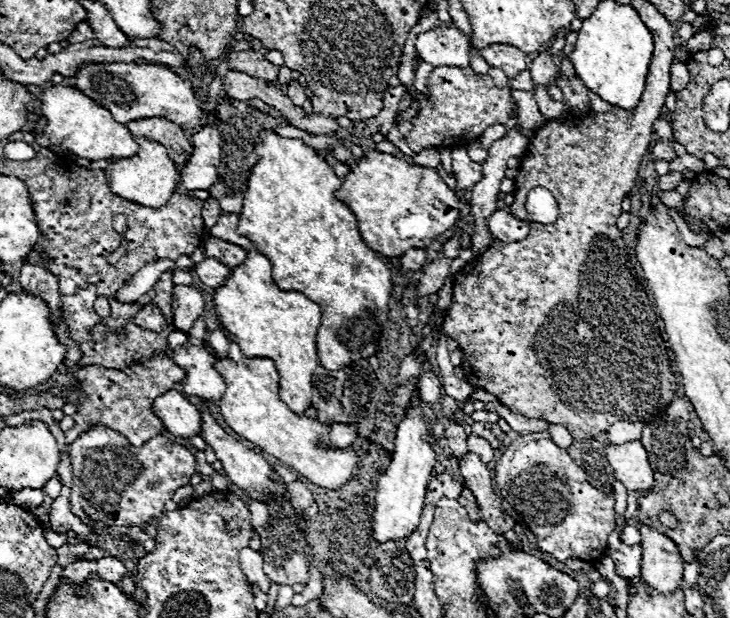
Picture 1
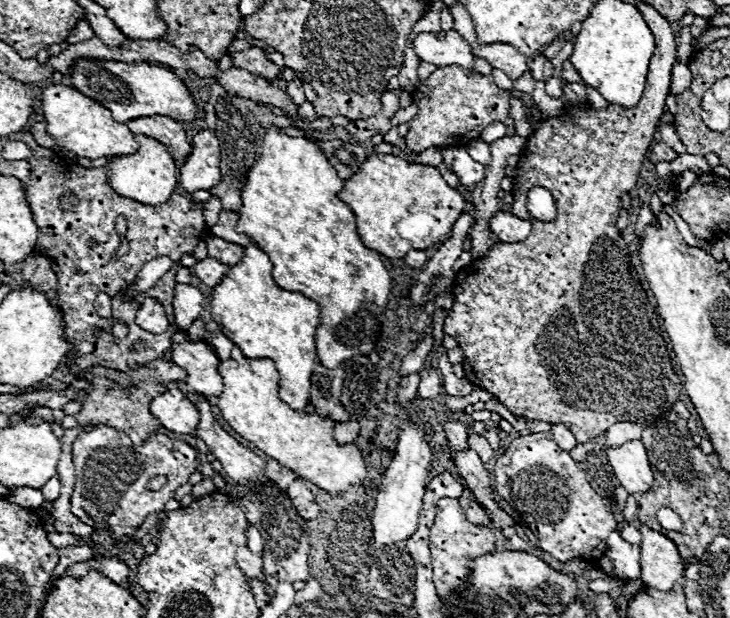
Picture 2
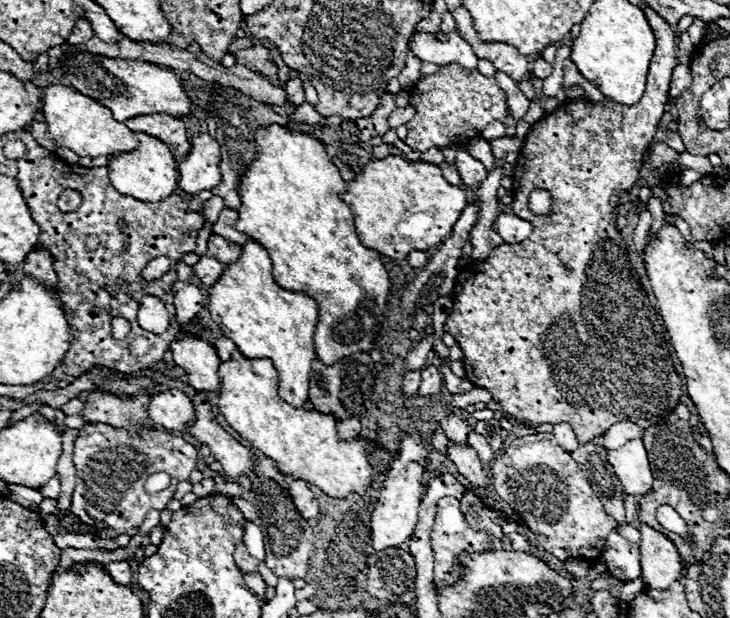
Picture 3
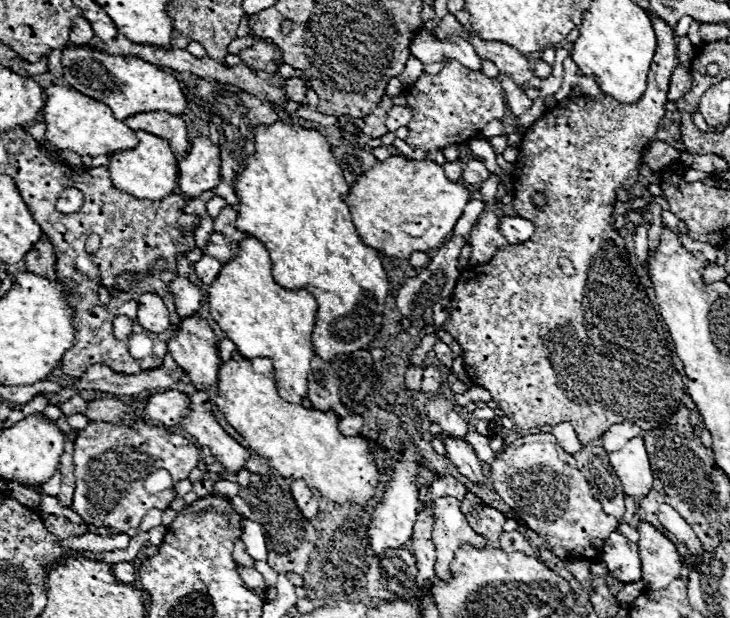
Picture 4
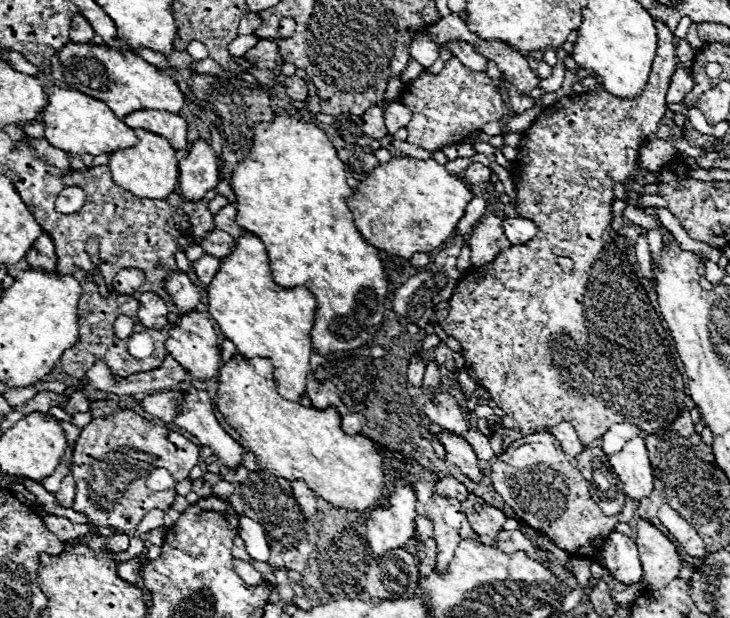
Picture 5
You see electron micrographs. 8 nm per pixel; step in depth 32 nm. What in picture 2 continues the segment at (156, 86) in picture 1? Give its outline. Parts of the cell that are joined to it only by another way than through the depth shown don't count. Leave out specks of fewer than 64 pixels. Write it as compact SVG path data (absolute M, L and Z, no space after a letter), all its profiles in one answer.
M80 58L72 64L72 74L66 78L78 92L90 96L104 108L110 108L114 120L122 124L134 120L134 116L154 116L154 114L164 114L180 122L196 120L198 110L184 82L174 72L148 62Z

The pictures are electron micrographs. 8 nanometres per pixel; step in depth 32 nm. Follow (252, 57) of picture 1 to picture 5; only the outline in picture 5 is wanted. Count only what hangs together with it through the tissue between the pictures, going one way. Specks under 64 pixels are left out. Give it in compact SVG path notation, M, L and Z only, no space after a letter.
M262 38L252 50L248 50L246 60L260 70L276 70L280 64L276 38Z

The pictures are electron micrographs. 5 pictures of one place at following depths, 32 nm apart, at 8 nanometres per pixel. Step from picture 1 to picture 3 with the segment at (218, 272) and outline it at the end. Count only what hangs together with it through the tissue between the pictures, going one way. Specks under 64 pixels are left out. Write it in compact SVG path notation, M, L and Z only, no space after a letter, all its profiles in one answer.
M202 256L192 268L194 268L194 274L196 274L204 284L212 286L212 284L220 278L220 274L222 274L222 270L224 270L224 264L220 264L216 258Z

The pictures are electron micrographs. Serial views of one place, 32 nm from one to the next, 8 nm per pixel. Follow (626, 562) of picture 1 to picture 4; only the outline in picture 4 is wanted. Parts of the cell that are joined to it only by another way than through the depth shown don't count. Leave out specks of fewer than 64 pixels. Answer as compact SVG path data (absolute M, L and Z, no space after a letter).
M612 532L602 546L600 558L606 562L610 576L616 580L630 584L642 578L642 566L638 558L638 544L630 542L626 536Z

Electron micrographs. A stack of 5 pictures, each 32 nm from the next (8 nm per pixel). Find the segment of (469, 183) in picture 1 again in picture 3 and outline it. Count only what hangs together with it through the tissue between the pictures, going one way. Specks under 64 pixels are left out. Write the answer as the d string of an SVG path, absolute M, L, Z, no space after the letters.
M460 148L456 150L456 166L458 166L462 182L470 184L470 186L480 184L488 176L488 170L484 168L484 164L480 160L474 160L468 152L464 152Z

